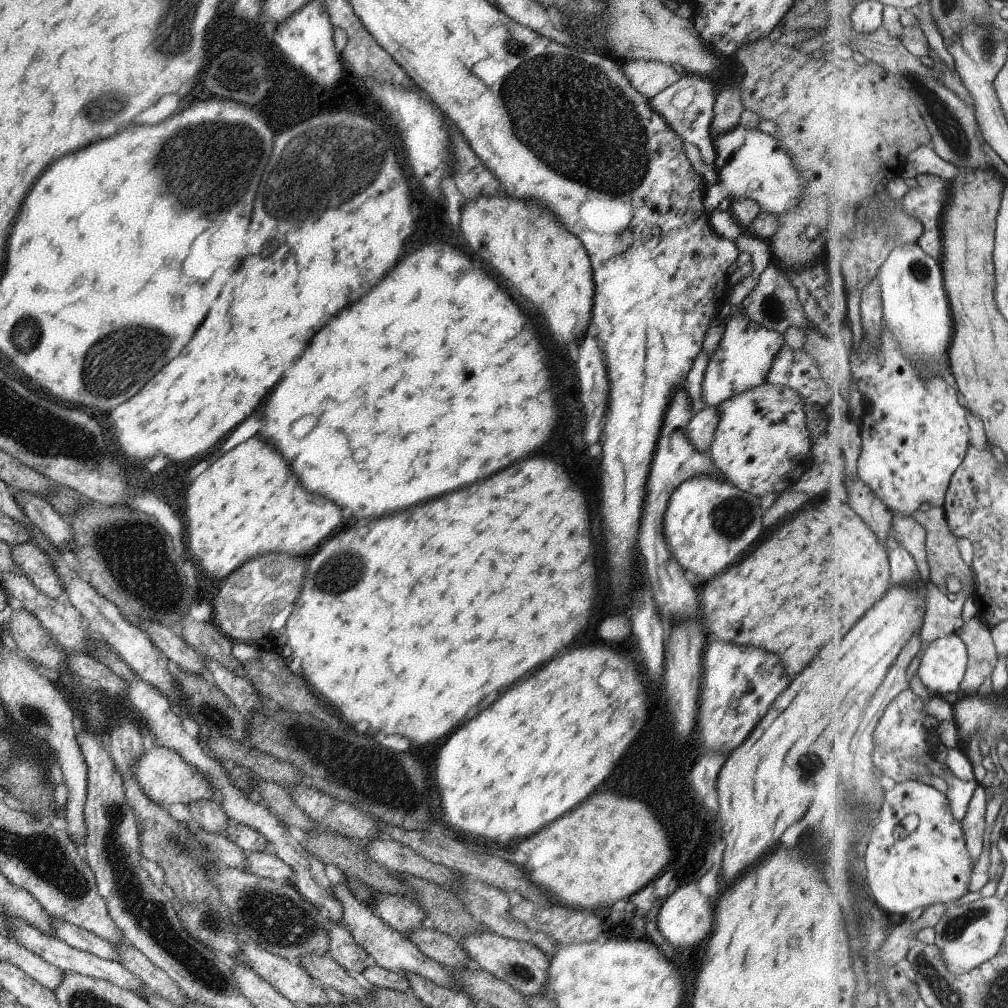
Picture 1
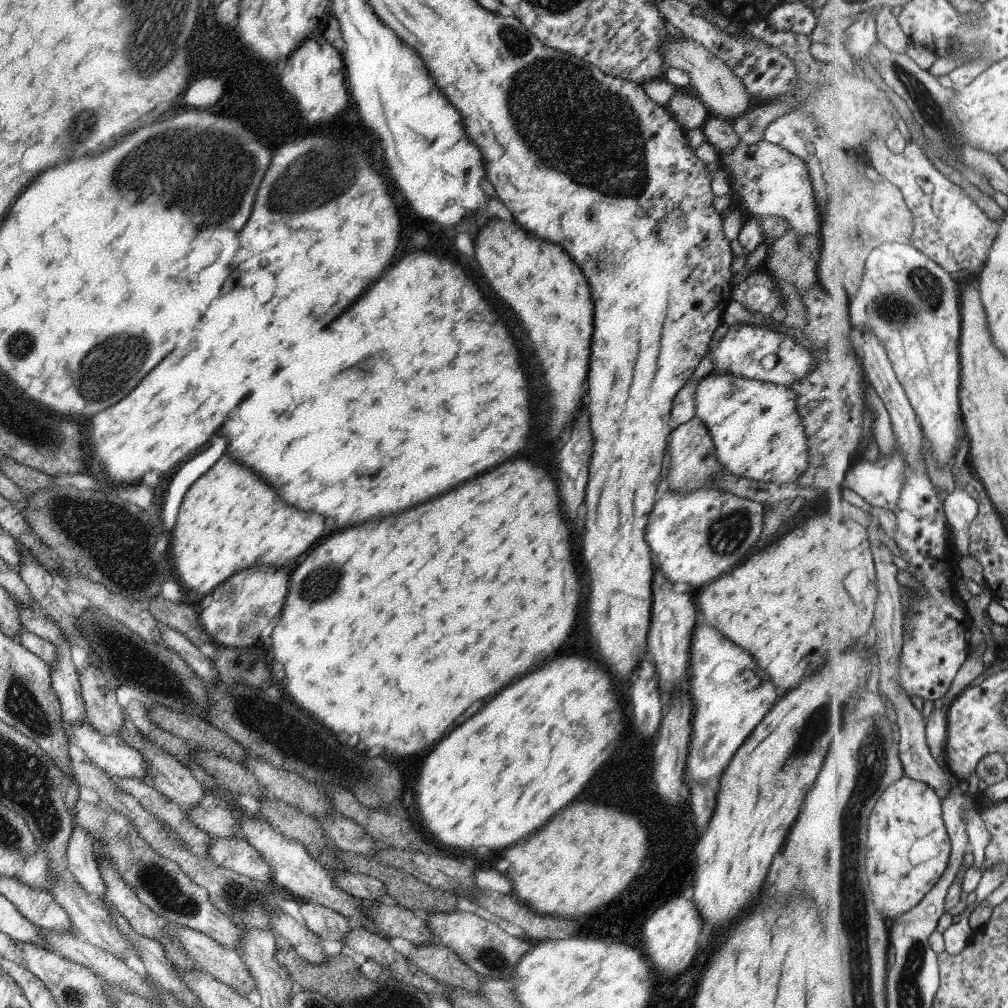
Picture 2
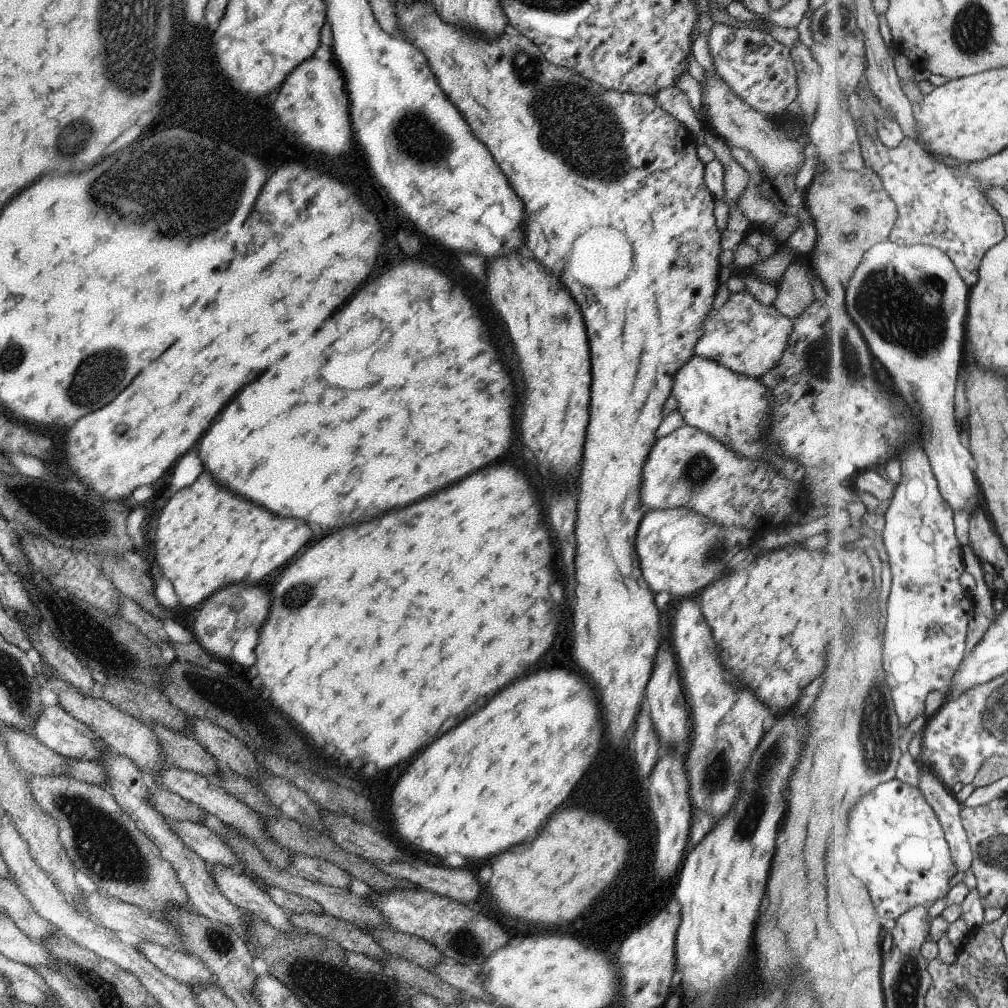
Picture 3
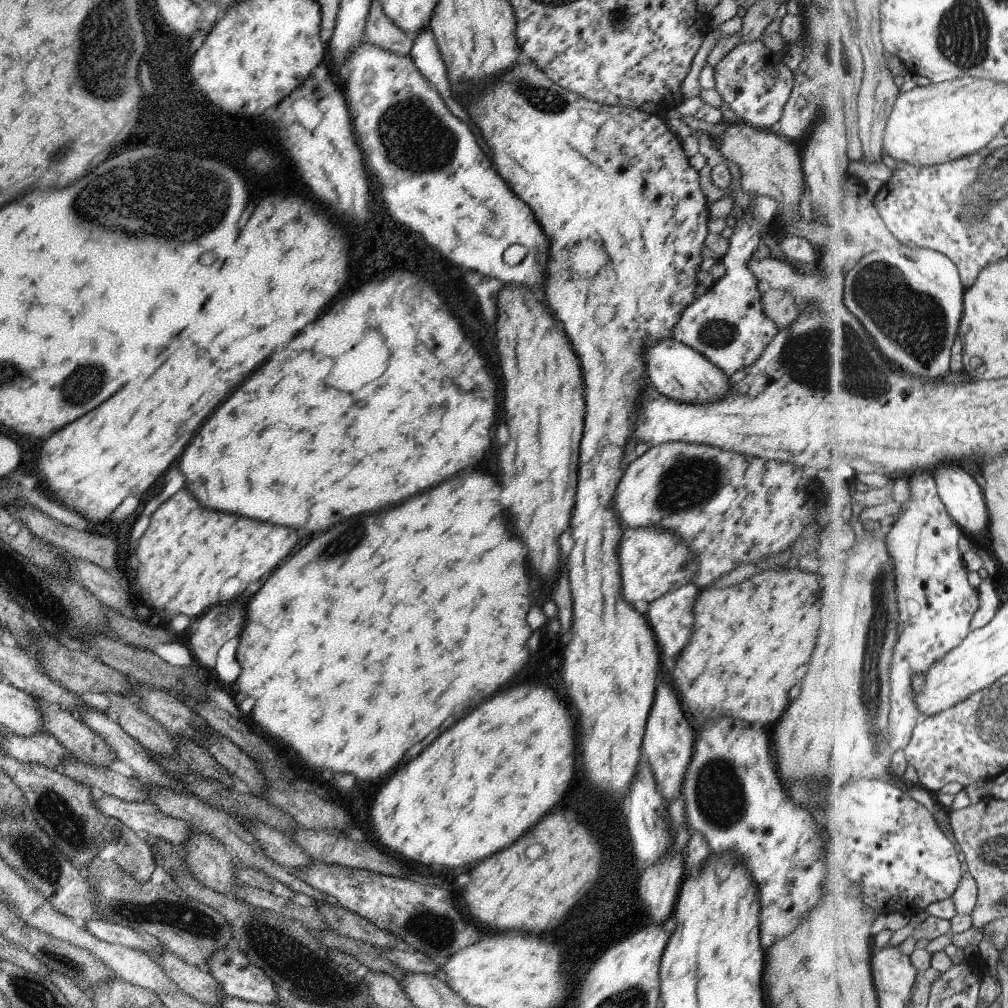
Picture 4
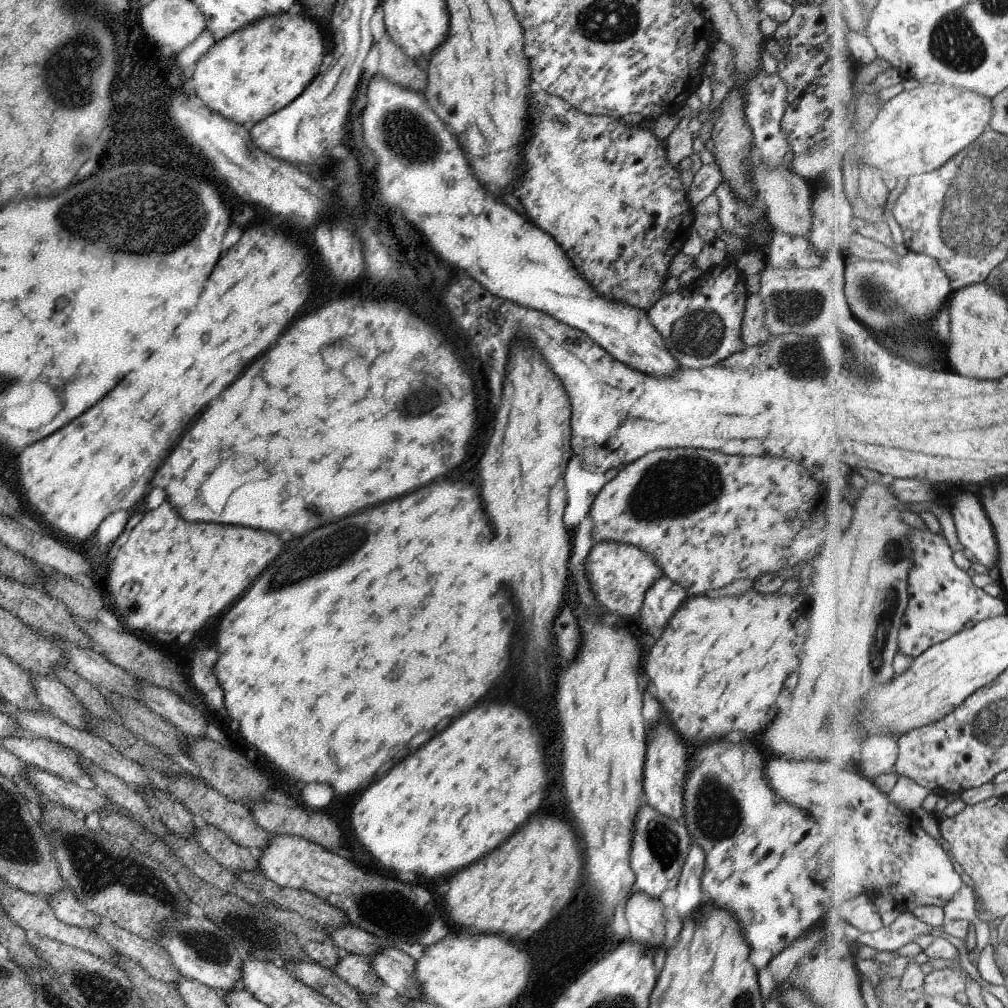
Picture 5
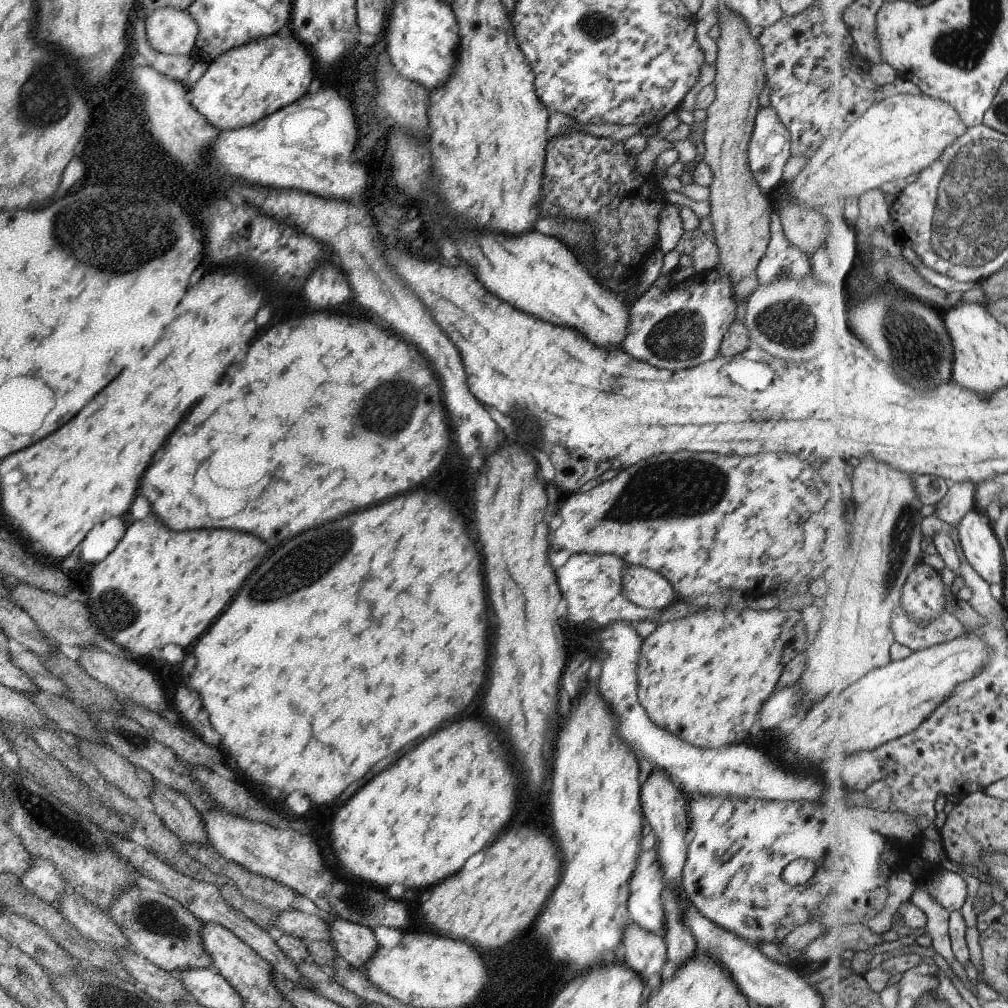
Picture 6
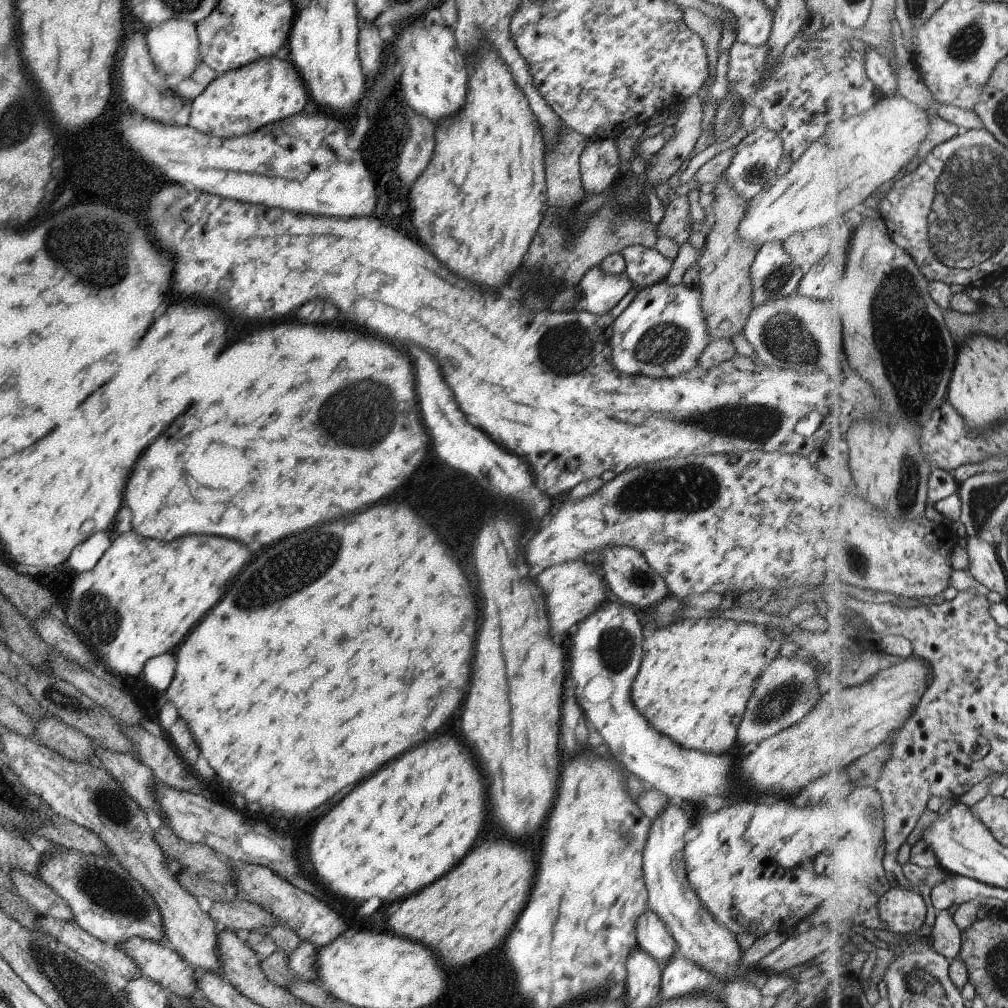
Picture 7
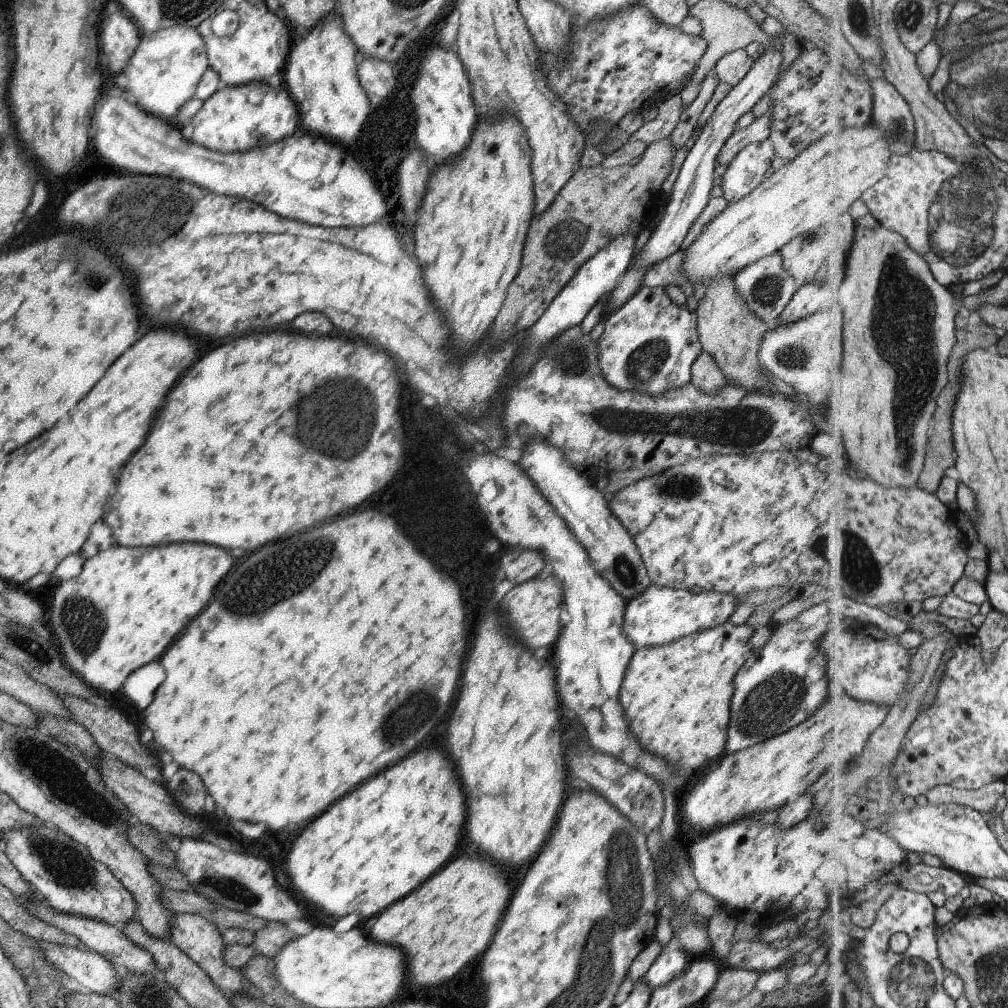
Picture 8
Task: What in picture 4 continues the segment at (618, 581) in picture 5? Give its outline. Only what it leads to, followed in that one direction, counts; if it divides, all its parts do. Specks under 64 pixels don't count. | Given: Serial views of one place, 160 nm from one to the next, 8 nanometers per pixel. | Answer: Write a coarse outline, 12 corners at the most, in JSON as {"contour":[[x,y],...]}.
{"contour":[[663,527],[623,530],[623,598],[693,583],[696,556]]}

